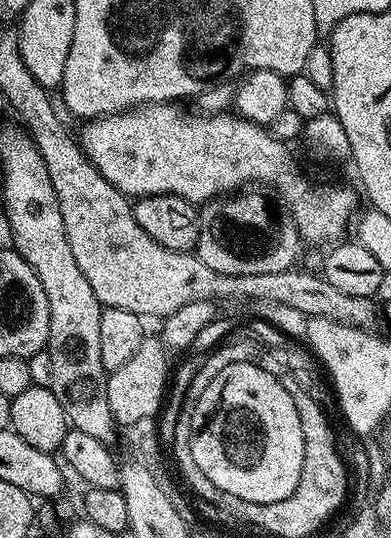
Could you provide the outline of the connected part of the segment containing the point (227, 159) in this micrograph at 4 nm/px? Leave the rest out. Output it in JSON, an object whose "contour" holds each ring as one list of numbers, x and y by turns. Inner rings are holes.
{"contour":[[155,102,134,106,133,109,123,110,120,114,104,114,101,118,86,121,85,131,79,134,80,147,91,164,111,185,134,199,146,198,152,194,175,194,188,202,204,204,254,184,260,184,262,187,274,186,281,193,281,198,293,217,290,218,292,225,297,227,298,234,306,243,336,244,346,237,345,229,348,228,349,221,351,226,358,213,356,189,353,191,341,182,312,182,297,167,297,162,289,151,290,143,279,141,269,128,259,125,258,122,248,122,233,112,207,115,192,109,184,110,181,106,184,105]]}

